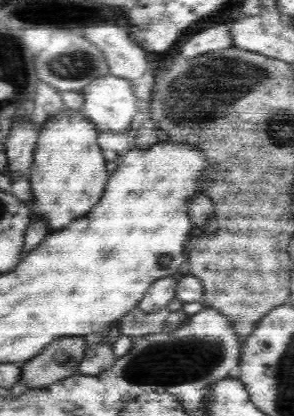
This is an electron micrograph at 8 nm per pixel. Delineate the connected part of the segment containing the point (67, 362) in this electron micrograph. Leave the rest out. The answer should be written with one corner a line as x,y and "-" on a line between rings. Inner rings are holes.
59,337
49,343
41,355
21,365
20,383
28,390
42,390
59,380
80,373
80,364
87,355
85,337

